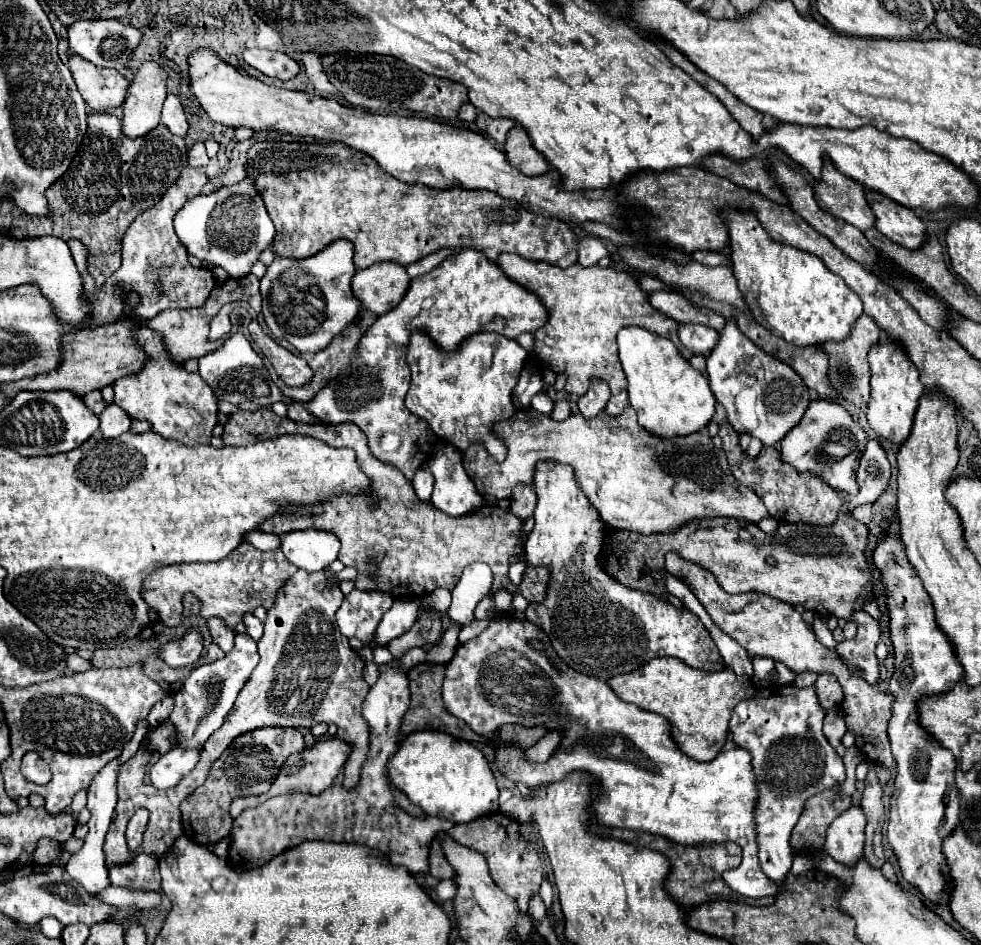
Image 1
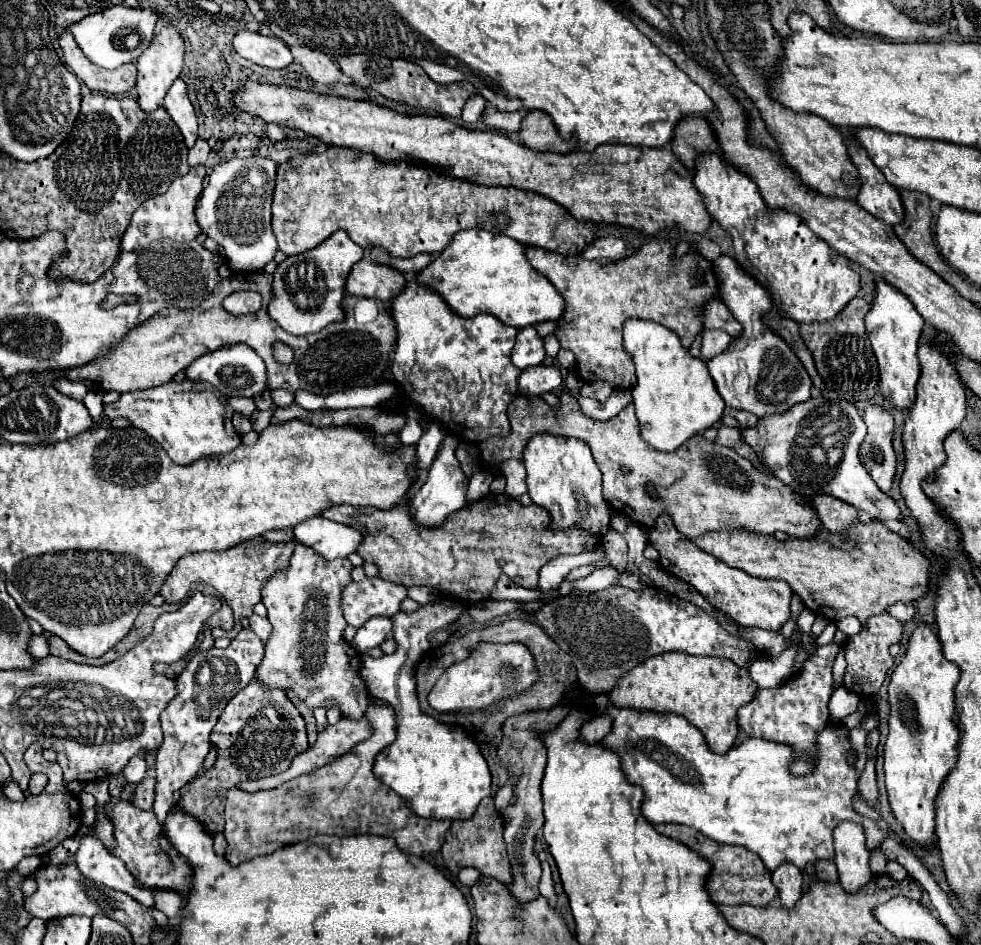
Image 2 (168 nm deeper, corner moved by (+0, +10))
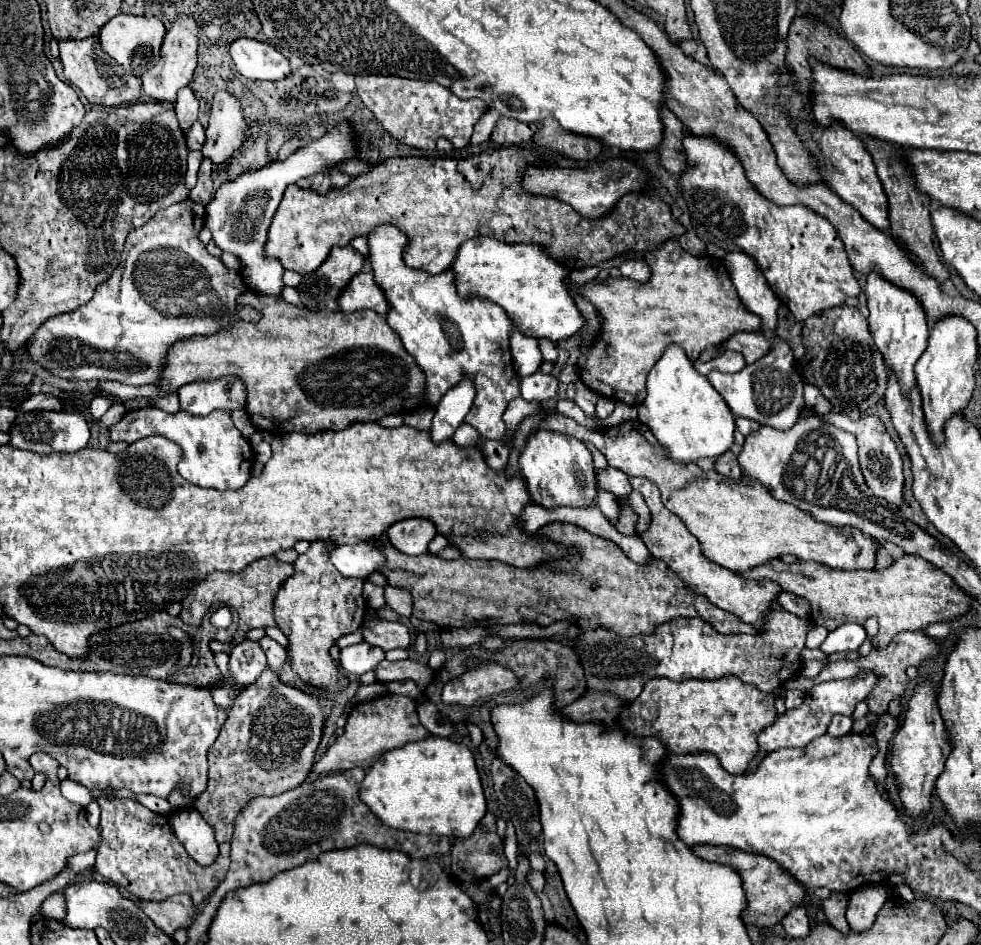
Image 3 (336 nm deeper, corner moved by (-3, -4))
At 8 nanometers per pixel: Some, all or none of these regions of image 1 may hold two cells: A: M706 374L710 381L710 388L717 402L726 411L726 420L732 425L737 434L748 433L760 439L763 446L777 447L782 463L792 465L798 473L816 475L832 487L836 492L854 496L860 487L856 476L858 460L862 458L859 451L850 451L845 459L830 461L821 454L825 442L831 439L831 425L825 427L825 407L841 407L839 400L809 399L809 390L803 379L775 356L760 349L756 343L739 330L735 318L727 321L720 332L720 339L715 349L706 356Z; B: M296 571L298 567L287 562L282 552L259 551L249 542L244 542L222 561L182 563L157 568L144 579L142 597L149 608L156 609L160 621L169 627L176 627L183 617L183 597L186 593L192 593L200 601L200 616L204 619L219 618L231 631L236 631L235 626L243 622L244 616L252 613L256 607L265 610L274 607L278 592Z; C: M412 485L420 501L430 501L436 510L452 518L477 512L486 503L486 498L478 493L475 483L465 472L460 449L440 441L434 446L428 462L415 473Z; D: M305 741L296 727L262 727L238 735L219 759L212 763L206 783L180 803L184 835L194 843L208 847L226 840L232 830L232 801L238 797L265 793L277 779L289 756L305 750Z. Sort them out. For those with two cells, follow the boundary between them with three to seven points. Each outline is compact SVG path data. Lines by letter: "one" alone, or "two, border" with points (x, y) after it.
A: two, border (811, 400), (799, 422), (777, 446)
B: one
C: two, border (427, 463), (428, 469), (433, 476), (430, 500)
D: one

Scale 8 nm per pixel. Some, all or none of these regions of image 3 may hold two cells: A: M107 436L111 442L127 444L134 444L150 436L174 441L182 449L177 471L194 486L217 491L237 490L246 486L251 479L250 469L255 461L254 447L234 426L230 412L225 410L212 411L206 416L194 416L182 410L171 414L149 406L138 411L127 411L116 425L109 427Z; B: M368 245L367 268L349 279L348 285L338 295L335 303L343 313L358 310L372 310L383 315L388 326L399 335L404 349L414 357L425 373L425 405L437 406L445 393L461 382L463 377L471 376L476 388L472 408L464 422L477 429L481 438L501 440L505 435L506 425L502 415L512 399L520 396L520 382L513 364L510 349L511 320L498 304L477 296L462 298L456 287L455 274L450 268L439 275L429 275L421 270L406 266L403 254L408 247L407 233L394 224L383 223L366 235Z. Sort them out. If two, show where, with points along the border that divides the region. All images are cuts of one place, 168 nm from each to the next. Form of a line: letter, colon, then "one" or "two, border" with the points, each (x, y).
A: one
B: two, border (367, 268), (371, 271), (374, 282), (381, 289), (388, 304), (385, 316)

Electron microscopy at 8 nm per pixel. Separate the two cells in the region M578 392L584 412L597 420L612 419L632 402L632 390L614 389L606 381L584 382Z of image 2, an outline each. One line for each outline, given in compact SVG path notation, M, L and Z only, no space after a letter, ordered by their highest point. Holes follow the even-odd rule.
M606 381L584 382L578 391L582 397L588 397L596 401L605 401L612 393L614 387Z
M613 389L611 395L605 401L582 397L581 394L578 394L578 400L588 417L608 420L615 417L626 405L632 402L632 390Z

